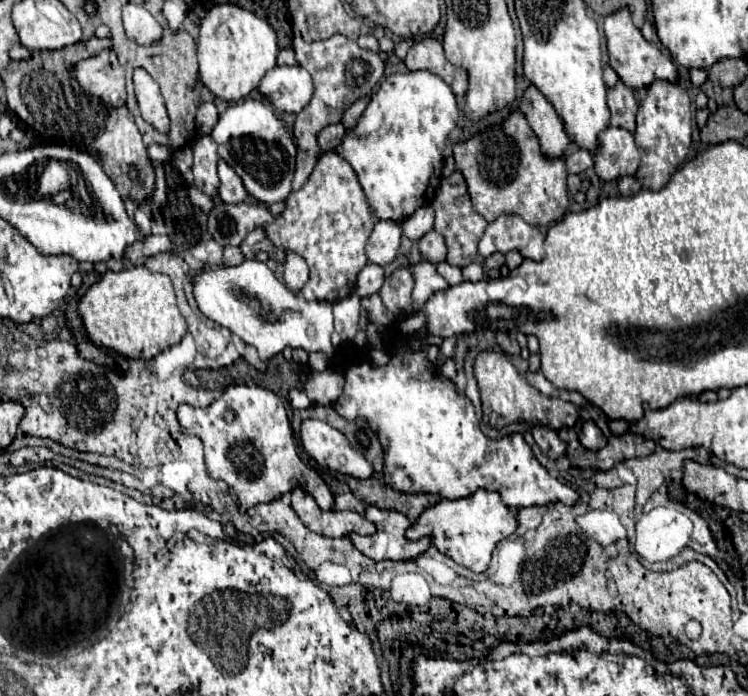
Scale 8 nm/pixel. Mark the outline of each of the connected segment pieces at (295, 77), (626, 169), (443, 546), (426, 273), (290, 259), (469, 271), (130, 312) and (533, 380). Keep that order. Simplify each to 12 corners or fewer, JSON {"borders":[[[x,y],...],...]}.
{"borders":[[[301,65],[267,71],[257,89],[279,111],[299,113],[313,81]],[[607,127],[593,155],[603,181],[635,175],[639,149],[633,133]],[[499,493],[441,499],[405,531],[483,573],[515,533]],[[429,261],[409,265],[415,287],[411,295],[417,313],[435,291],[449,287]],[[287,251],[283,279],[299,293],[309,269],[301,255]],[[479,261],[465,265],[463,281],[479,281],[483,267]],[[143,265],[81,297],[95,345],[149,361],[187,331],[169,275]],[[527,371],[527,379],[543,395],[551,395],[555,387],[543,373]]]}

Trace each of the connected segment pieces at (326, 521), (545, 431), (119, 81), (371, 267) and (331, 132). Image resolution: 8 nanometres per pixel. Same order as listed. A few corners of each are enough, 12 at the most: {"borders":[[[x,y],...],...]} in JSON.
{"borders":[[[301,487],[291,507],[319,535],[371,535],[375,525],[355,511],[323,511]],[[533,427],[533,439],[549,459],[565,455],[565,443],[549,427]],[[112,49],[79,61],[89,95],[125,105],[125,71]],[[367,263],[357,277],[357,295],[371,297],[383,285],[383,267]],[[329,125],[319,133],[321,151],[333,151],[347,129]]]}

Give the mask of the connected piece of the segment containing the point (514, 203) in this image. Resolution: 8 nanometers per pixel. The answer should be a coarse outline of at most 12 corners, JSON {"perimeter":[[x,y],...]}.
{"perimeter":[[521,111],[453,145],[489,223],[557,223],[565,155],[547,157]]}

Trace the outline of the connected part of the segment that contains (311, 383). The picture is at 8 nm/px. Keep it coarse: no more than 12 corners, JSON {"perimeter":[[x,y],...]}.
{"perimeter":[[313,373],[305,391],[315,405],[333,405],[343,393],[343,375]]}

